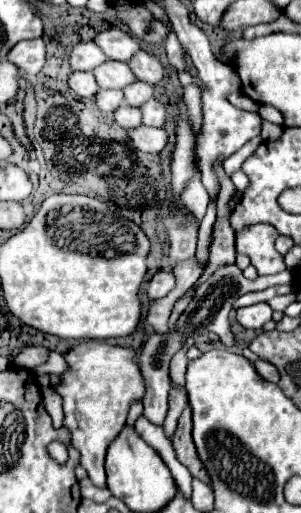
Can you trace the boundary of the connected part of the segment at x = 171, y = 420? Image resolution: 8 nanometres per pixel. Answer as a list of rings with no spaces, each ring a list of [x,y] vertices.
[[[172,382],[170,384],[170,410],[168,410],[168,416],[166,416],[166,422],[164,422],[166,436],[172,436],[174,434],[176,424],[178,424],[178,418],[180,418],[180,412],[186,408],[186,404],[188,404],[186,388]]]

